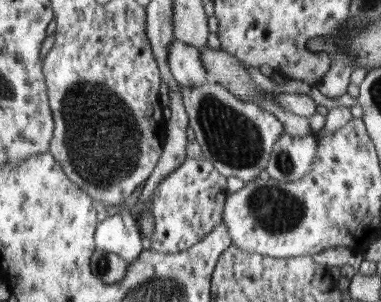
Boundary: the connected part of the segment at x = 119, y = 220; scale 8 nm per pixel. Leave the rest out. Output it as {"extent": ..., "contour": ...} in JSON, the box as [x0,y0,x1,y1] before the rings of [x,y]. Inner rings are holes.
{"extent":[94,210,144,264],"contour":[[[122,210],[98,222],[94,239],[99,251],[115,253],[128,264],[135,262],[144,251],[141,238],[144,227],[131,213]]]}

